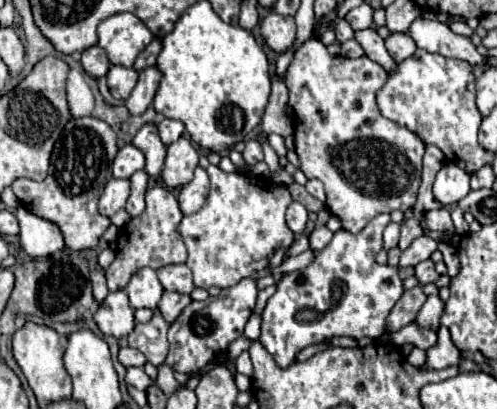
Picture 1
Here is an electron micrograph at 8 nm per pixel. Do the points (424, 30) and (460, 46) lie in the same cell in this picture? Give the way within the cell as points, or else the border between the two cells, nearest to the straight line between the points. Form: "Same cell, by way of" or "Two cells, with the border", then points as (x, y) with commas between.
Same cell, by way of (442, 34)

